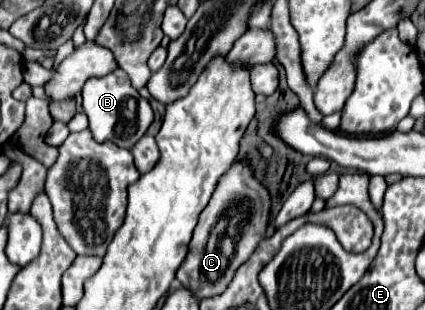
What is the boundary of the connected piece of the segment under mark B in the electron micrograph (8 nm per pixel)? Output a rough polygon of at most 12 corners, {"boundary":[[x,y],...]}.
{"boundary":[[123,69],[91,77],[83,111],[97,141],[131,149],[153,109]]}

